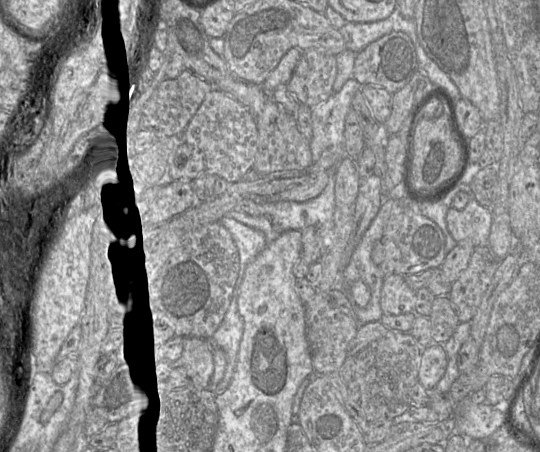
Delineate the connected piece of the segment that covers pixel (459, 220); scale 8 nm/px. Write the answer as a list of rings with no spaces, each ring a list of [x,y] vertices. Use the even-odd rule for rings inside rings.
[[[471,198],[463,209],[450,207],[446,214],[447,228],[458,243],[470,241],[473,246],[488,245],[492,211]]]

